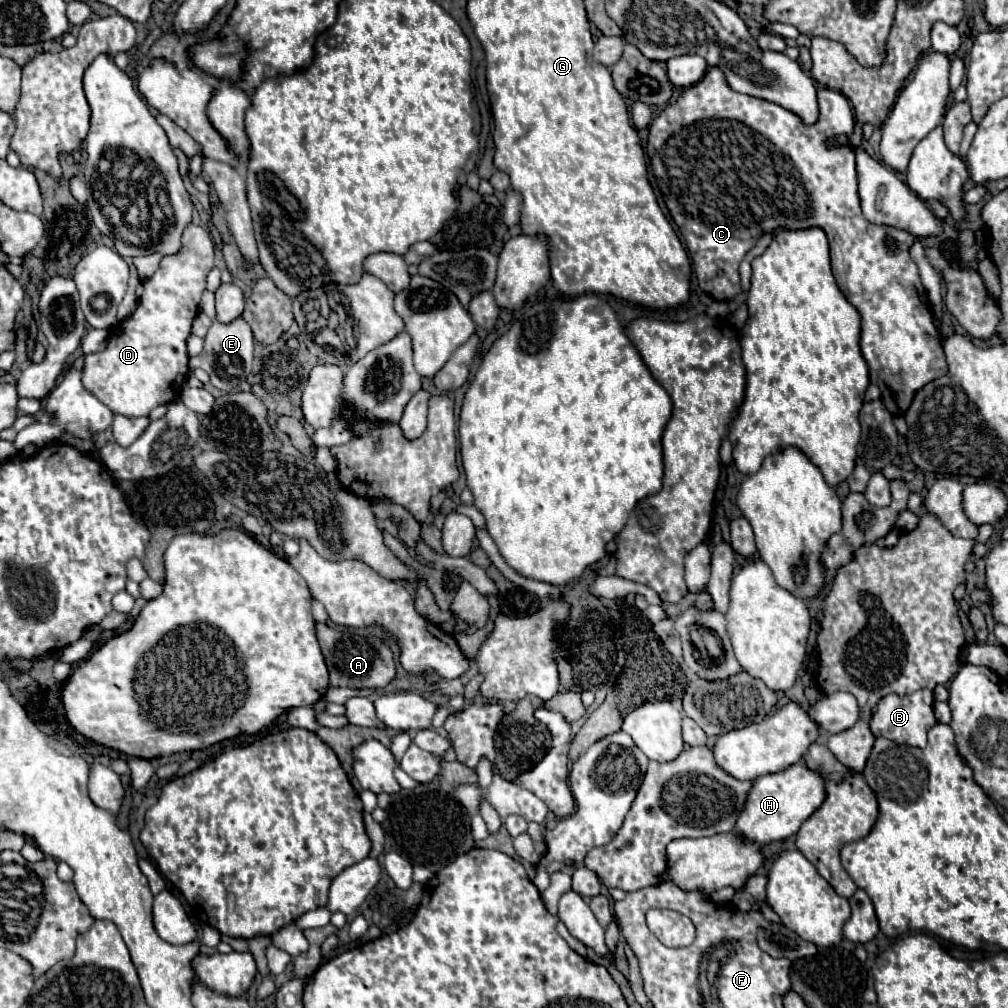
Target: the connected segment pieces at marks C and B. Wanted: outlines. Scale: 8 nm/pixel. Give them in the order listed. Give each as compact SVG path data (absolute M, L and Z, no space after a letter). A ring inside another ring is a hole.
M711 67L699 83L685 89L677 101L671 103L669 109L665 107L649 125L647 153L653 165L653 175L663 193L663 201L685 239L699 287L717 301L731 301L741 293L739 263L745 253L755 247L761 235L777 229L823 229L831 245L831 265L837 285L861 315L861 351L869 363L869 371L875 375L871 377L871 383L881 389L885 407L889 407L893 415L903 415L915 391L947 371L939 331L933 325L927 291L921 285L917 265L907 253L913 243L913 235L897 227L869 223L863 217L857 195L853 147L827 145L831 135L853 133L855 119L851 105L839 91L833 89L819 89L817 103L817 123L805 125L799 115L781 105L733 91L725 79L725 73L719 67ZM885 235L895 237L899 243L899 253L887 253L883 245Z
M919 689L905 697L899 697L899 695L883 697L877 703L877 711L869 723L871 733L875 737L885 737L895 743L905 743L905 745L913 745L913 747L925 747L927 733L935 725L937 725L937 719L935 719L935 711L933 711L933 691L931 689Z

